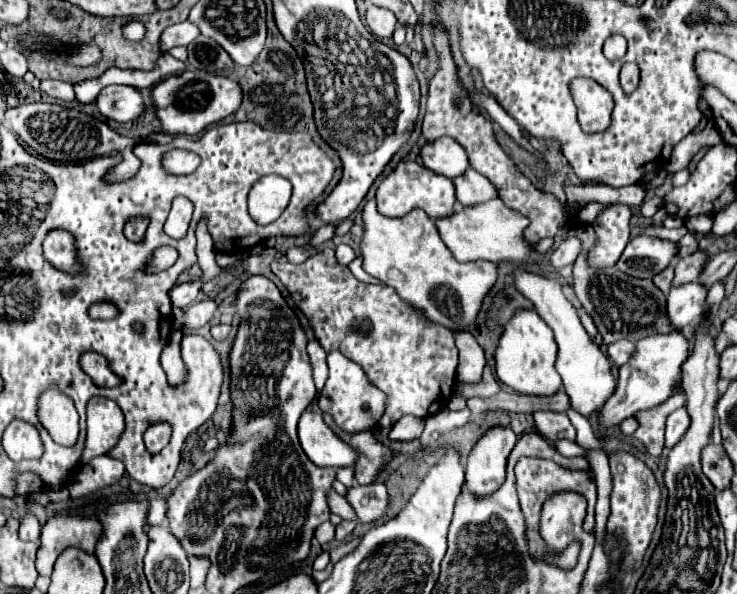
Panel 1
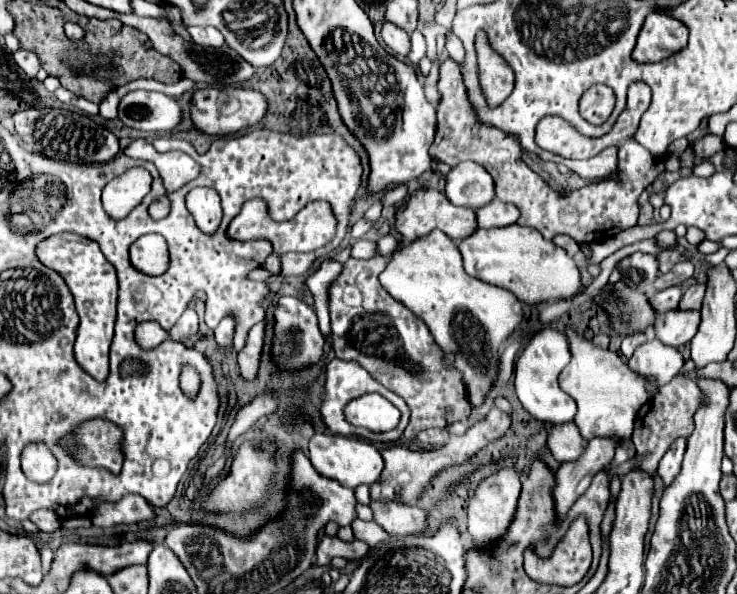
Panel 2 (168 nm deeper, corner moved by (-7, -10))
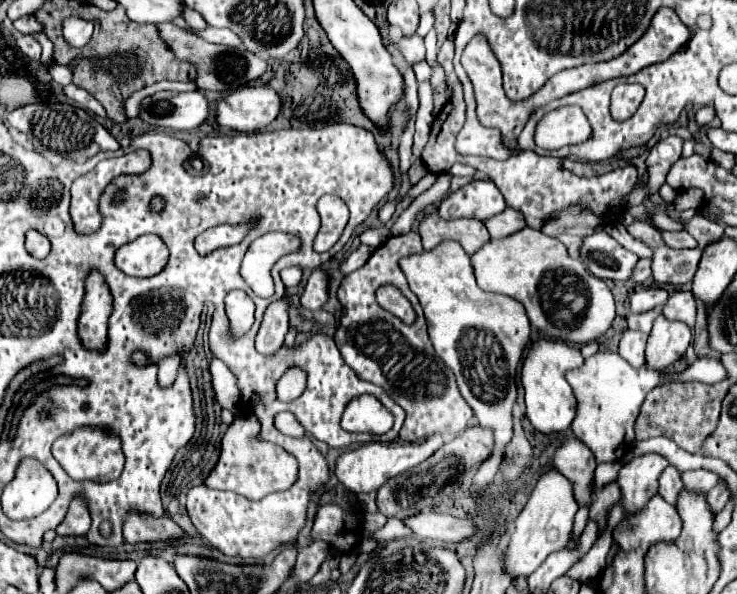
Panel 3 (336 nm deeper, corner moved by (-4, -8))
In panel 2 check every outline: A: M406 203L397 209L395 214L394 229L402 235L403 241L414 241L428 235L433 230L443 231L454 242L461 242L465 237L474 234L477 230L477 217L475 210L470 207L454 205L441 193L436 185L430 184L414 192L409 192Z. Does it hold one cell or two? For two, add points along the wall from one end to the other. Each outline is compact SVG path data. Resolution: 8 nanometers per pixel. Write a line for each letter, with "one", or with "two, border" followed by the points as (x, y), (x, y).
A: one

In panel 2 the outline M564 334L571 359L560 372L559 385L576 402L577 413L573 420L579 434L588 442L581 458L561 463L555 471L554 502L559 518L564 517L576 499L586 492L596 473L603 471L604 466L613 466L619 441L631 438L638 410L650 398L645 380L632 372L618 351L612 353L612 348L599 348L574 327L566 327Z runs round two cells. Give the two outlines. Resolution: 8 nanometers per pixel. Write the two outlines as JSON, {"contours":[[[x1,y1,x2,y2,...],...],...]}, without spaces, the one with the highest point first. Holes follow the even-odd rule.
{"contours":[[[566,327,571,359,559,375,562,391,569,394,577,405,574,423,579,434,587,441,592,438,631,438,638,410,650,398,648,387,641,375,632,372,627,360,618,351,599,348,574,327]],[[592,438,581,458,561,463,555,471,554,488,555,511,559,518,586,492,596,473,603,471,604,466,613,466,618,444,615,438]]]}

